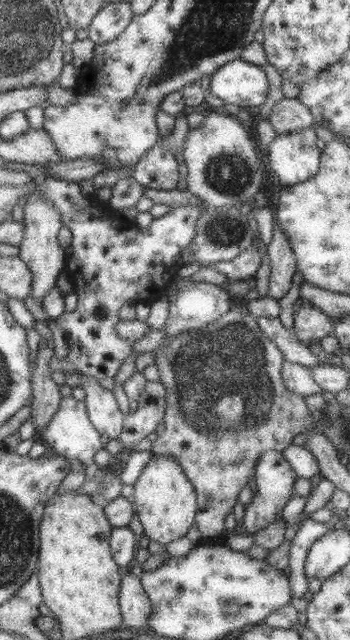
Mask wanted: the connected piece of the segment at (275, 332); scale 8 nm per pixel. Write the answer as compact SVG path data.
M259 317L258 326L262 332L281 350L284 361L297 363L305 368L315 368L320 365L319 358L307 346L304 346L292 333L285 329L278 318Z

